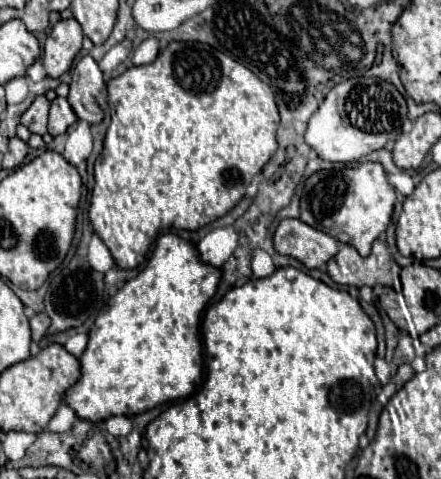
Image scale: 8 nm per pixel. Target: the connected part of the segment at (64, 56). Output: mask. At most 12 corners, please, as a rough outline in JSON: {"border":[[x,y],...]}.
{"border":[[75,18],[61,20],[43,48],[47,76],[69,72],[83,32]]}

